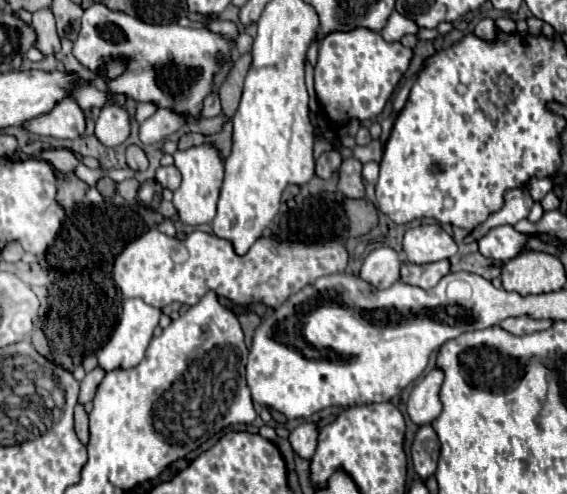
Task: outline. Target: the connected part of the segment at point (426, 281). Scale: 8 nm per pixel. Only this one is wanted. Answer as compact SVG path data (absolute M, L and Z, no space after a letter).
M436 261L436 263L424 263L424 265L414 265L414 263L402 263L400 269L400 281L408 285L416 285L422 289L434 287L446 273L450 271L450 261Z

